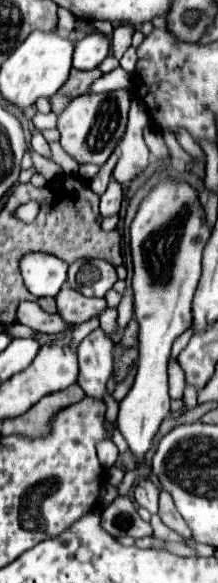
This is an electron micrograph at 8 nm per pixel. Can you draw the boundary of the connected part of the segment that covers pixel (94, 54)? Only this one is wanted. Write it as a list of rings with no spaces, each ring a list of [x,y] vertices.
[[[100,32],[88,34],[76,42],[72,66],[80,70],[92,70],[108,56],[108,52],[110,52],[110,42],[104,34]]]

